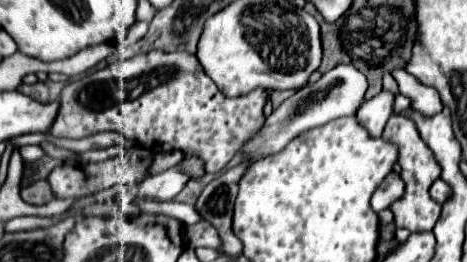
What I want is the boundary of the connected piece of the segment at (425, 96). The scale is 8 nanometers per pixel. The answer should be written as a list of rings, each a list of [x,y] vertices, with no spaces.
[[[392,70],[394,80],[398,82],[400,94],[412,98],[412,108],[418,108],[418,112],[426,112],[426,114],[434,114],[438,110],[442,110],[442,100],[436,88],[424,86],[416,80],[410,80],[410,76],[406,76],[406,70]]]

